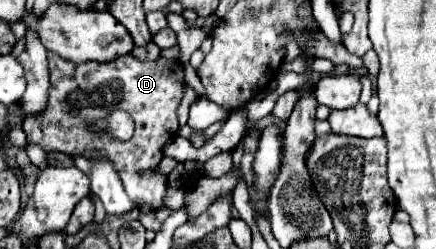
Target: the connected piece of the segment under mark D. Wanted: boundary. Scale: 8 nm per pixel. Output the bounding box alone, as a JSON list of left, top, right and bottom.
[23,53,185,210]

